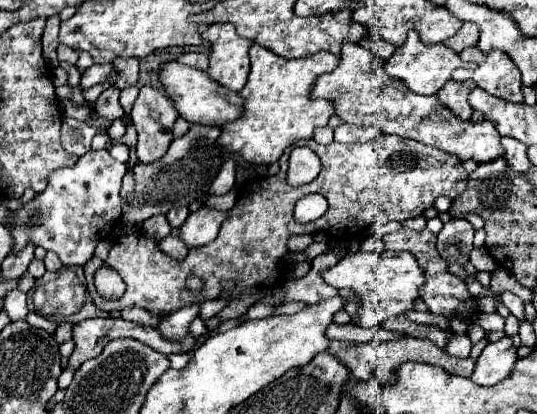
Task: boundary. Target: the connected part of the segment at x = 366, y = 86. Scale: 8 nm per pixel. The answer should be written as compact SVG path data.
M358 43L342 45L340 65L332 73L324 73L316 79L312 97L330 99L336 107L336 115L352 125L374 125L380 133L396 133L410 137L424 145L438 147L442 151L454 153L458 159L474 159L476 163L494 161L504 155L500 145L500 133L494 127L496 123L484 119L480 123L462 121L456 117L438 97L418 97L406 89L404 81L388 77L382 69L384 63L378 63L378 69L372 71L372 61L376 59L370 49Z

